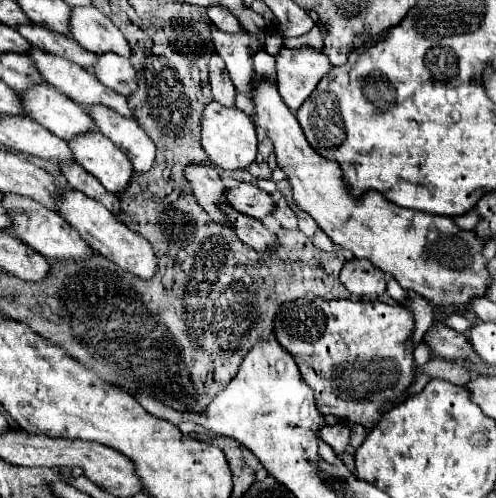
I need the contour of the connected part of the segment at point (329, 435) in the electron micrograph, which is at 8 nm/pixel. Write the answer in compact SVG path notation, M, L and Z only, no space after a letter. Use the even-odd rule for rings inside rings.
M325 425L319 431L319 437L333 447L335 453L343 453L351 439L351 429L347 425Z

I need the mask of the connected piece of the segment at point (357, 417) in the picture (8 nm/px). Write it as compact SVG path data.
M301 297L291 303L283 303L273 333L279 343L295 357L303 379L315 391L315 405L323 415L341 415L351 423L371 429L371 383L383 383L383 403L389 399L389 389L399 389L399 403L407 399L407 389L415 383L417 369L413 367L413 311L403 303L381 303L381 301L349 301L349 299L321 299Z

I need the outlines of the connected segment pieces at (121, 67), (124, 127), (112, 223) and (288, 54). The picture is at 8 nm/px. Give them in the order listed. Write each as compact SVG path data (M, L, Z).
M99 55L93 71L103 85L107 85L123 97L131 97L137 91L137 71L129 63L129 59L123 59L121 55Z
M89 107L89 115L97 129L129 157L137 173L151 169L151 163L155 163L155 143L133 119L125 119L107 107Z
M69 191L63 193L63 201L59 203L59 213L63 213L63 219L75 227L79 231L79 235L93 247L97 249L105 259L113 261L115 265L119 265L123 271L135 275L137 279L149 281L155 277L157 271L157 255L155 251L151 251L151 245L147 239L143 239L139 233L131 231L127 225L123 225L121 221L117 221L111 211L107 211L101 203L81 195L79 191Z
M287 49L277 55L277 89L291 111L297 111L301 103L313 93L323 75L331 69L325 55L313 49Z

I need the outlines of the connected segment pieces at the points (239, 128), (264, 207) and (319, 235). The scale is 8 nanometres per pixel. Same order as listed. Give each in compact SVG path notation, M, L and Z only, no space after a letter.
M211 101L201 117L201 145L215 167L235 171L235 169L247 169L251 163L255 163L259 141L255 125L243 111L229 109Z
M241 183L239 187L229 189L227 201L233 209L253 219L263 219L275 211L275 201L271 199L271 195L267 195L265 191L261 191L255 185Z
M319 229L315 234L313 243L317 248L323 251L327 251L327 252L334 251L335 244L321 229Z

